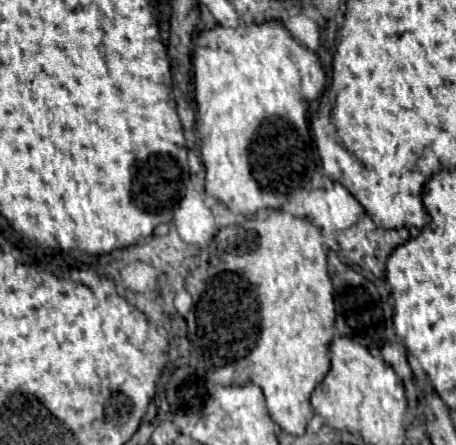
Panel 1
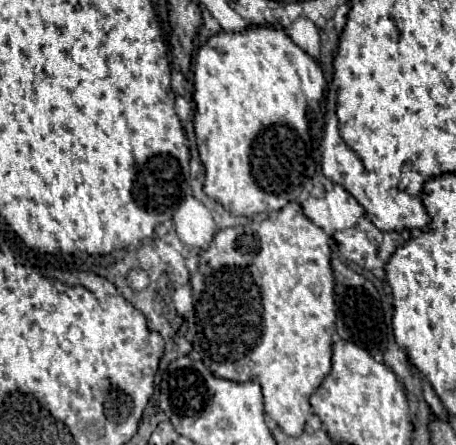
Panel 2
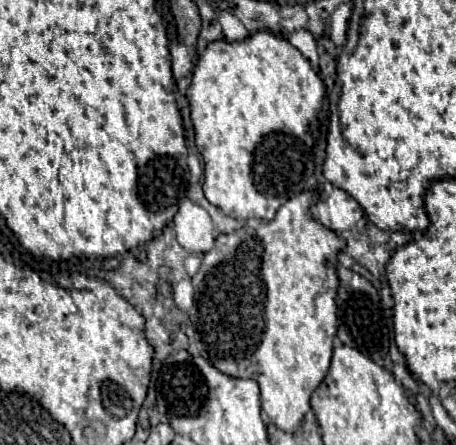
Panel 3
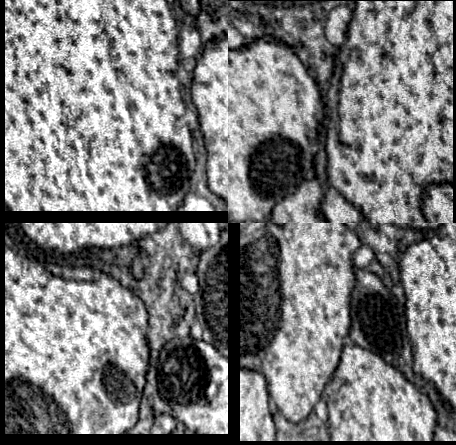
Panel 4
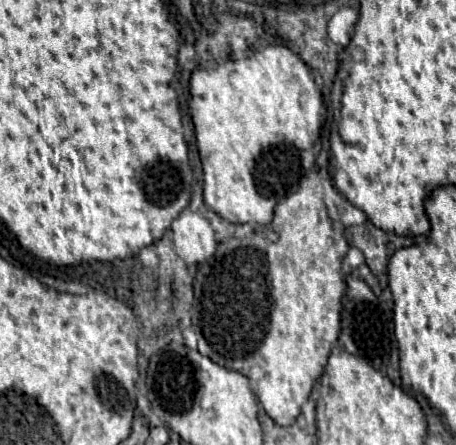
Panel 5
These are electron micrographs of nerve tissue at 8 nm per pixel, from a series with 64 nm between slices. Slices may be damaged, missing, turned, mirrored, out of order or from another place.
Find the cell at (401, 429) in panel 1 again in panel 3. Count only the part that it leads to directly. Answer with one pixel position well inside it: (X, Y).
(365, 416)

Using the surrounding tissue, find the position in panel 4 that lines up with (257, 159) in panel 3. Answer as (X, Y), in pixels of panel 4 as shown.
(254, 159)

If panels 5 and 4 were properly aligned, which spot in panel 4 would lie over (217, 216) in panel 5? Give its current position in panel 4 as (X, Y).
(221, 204)

